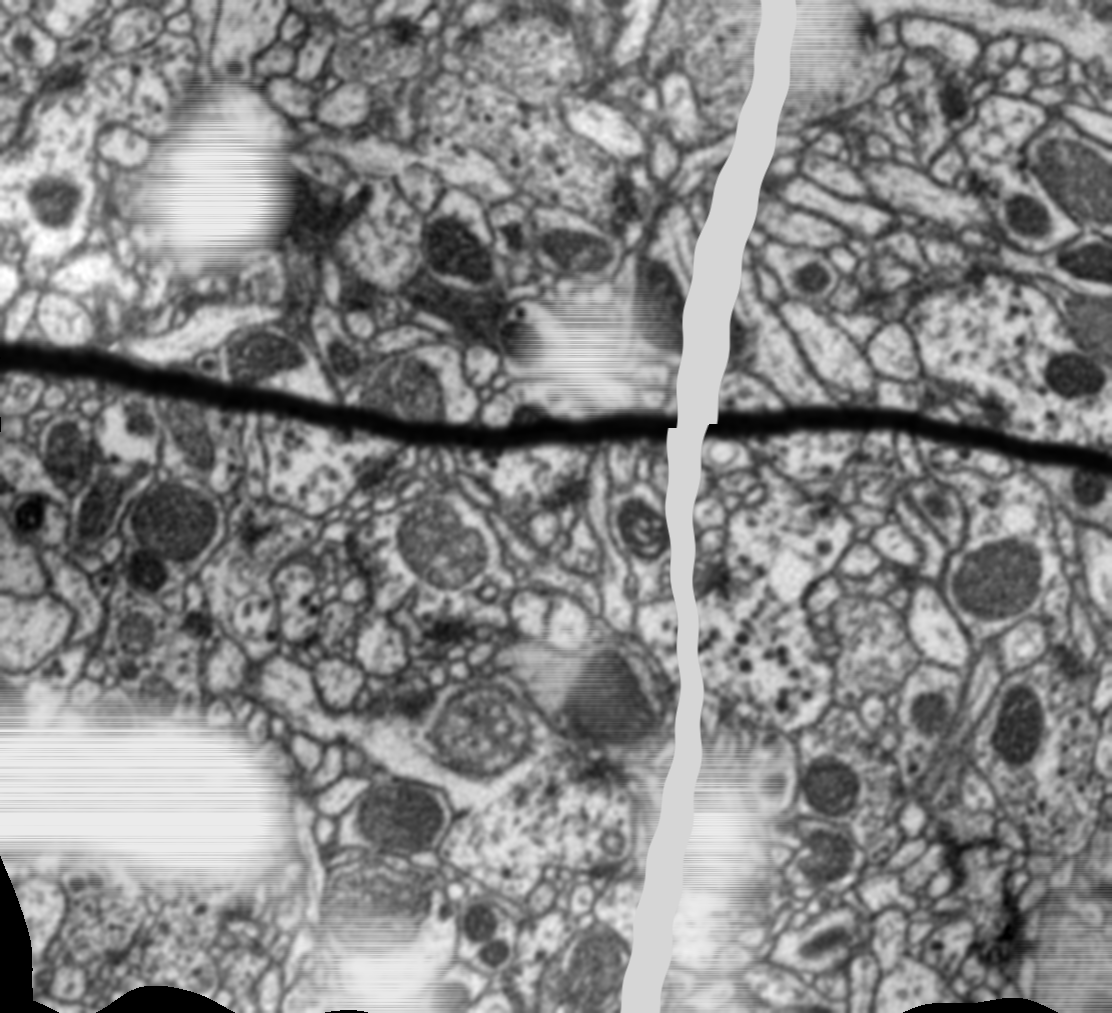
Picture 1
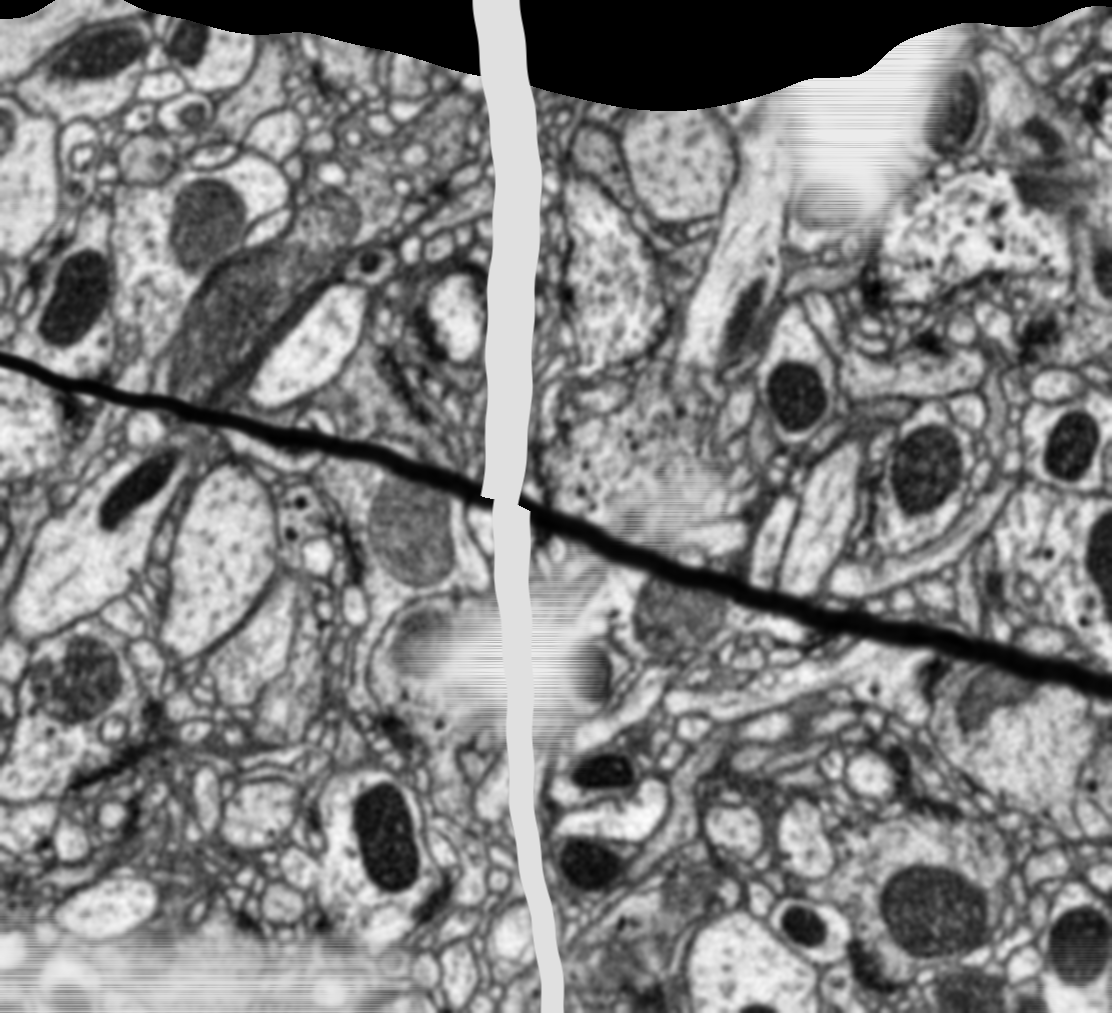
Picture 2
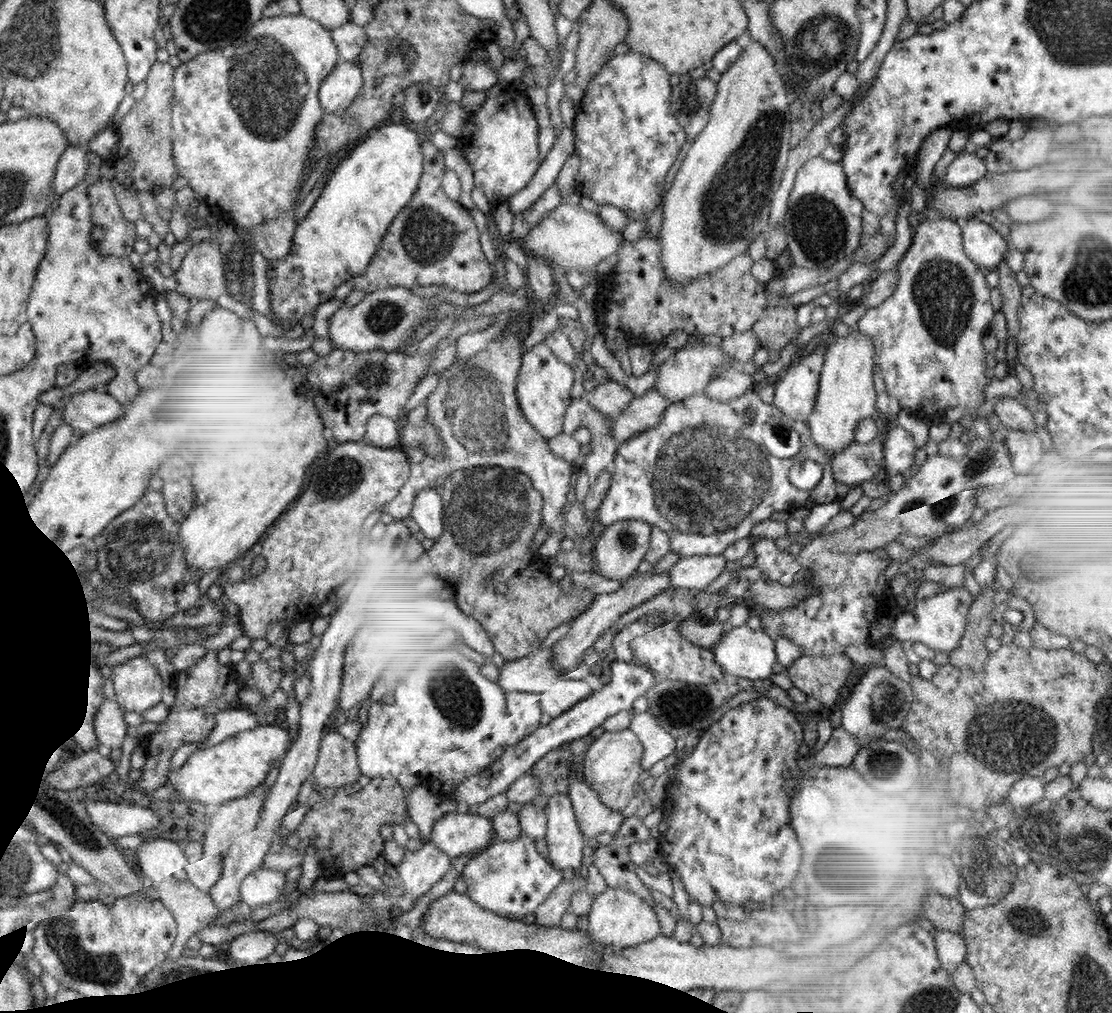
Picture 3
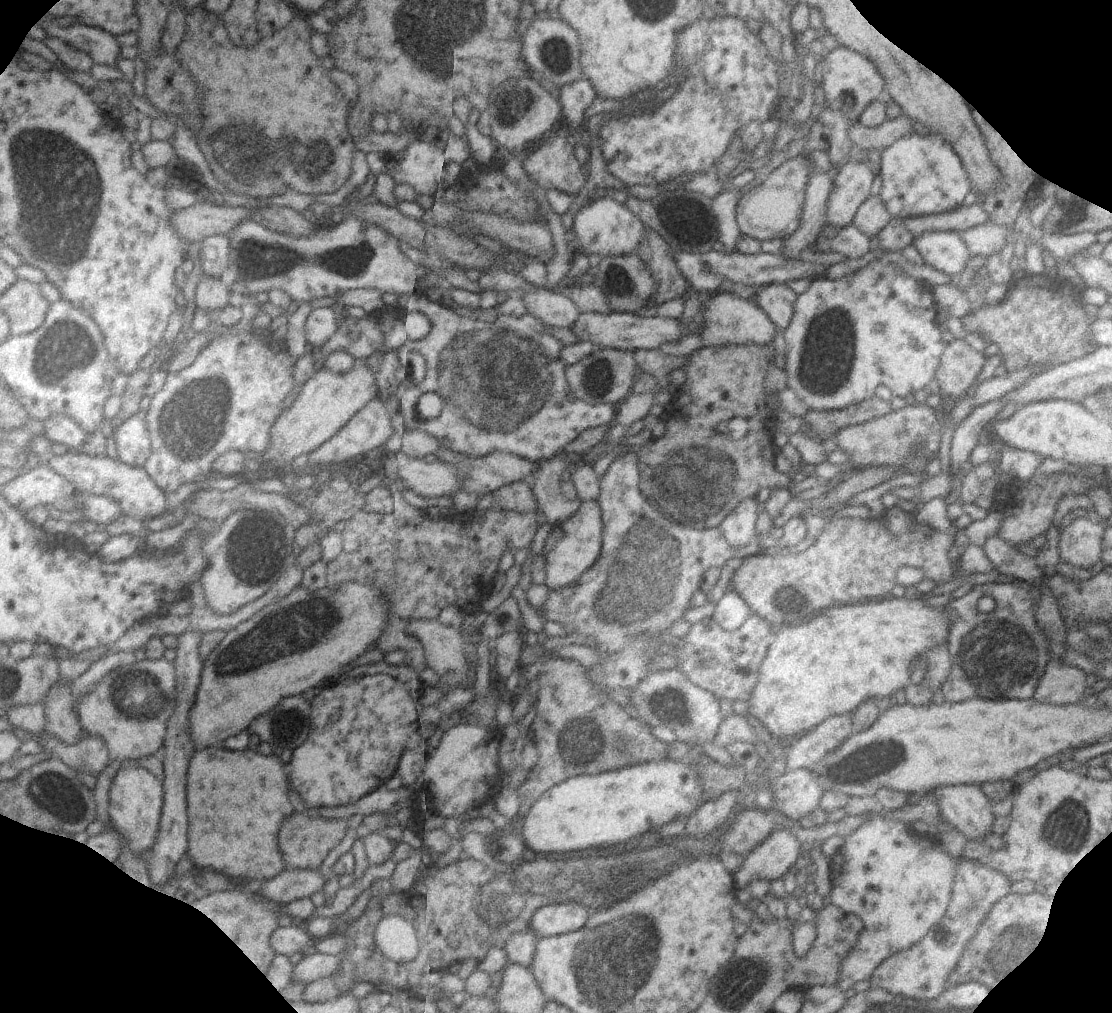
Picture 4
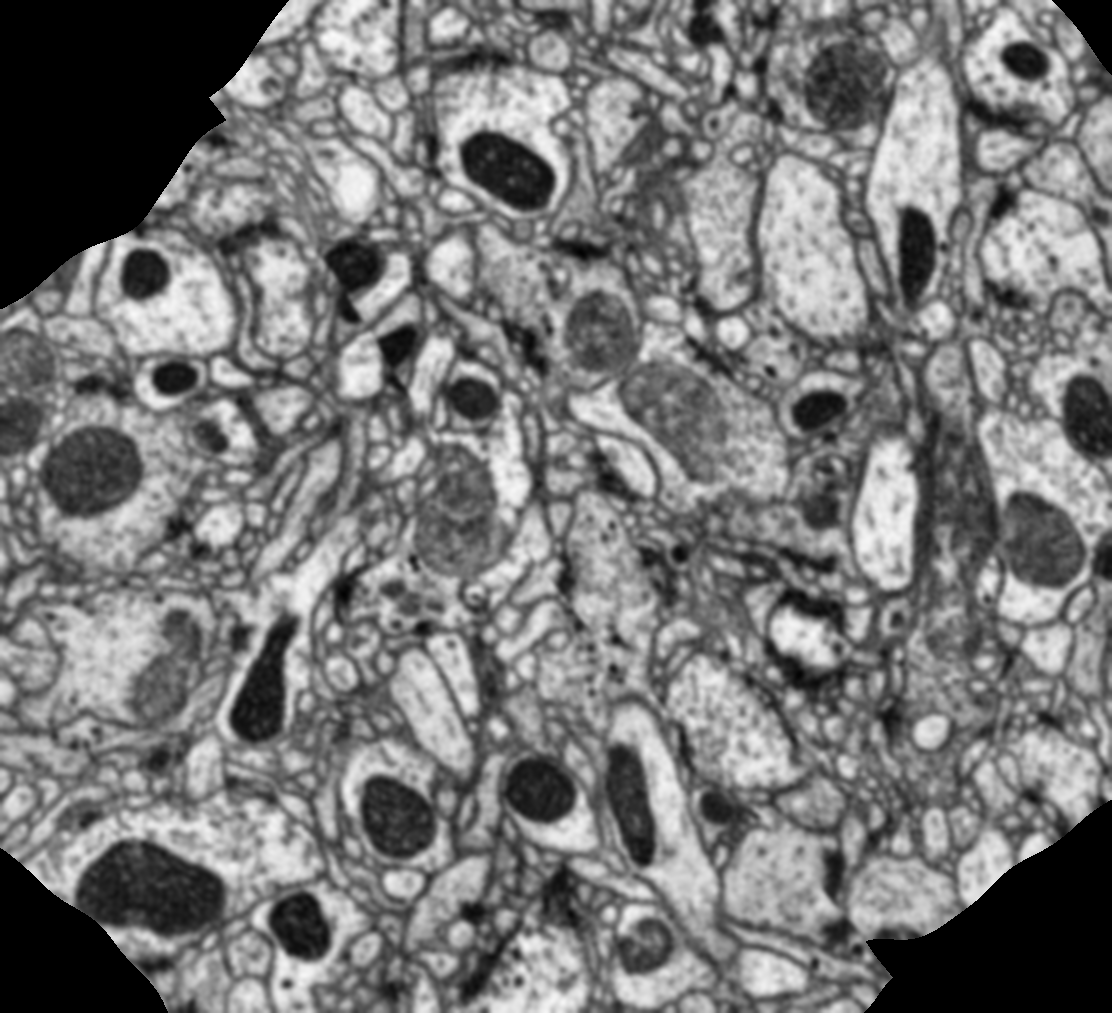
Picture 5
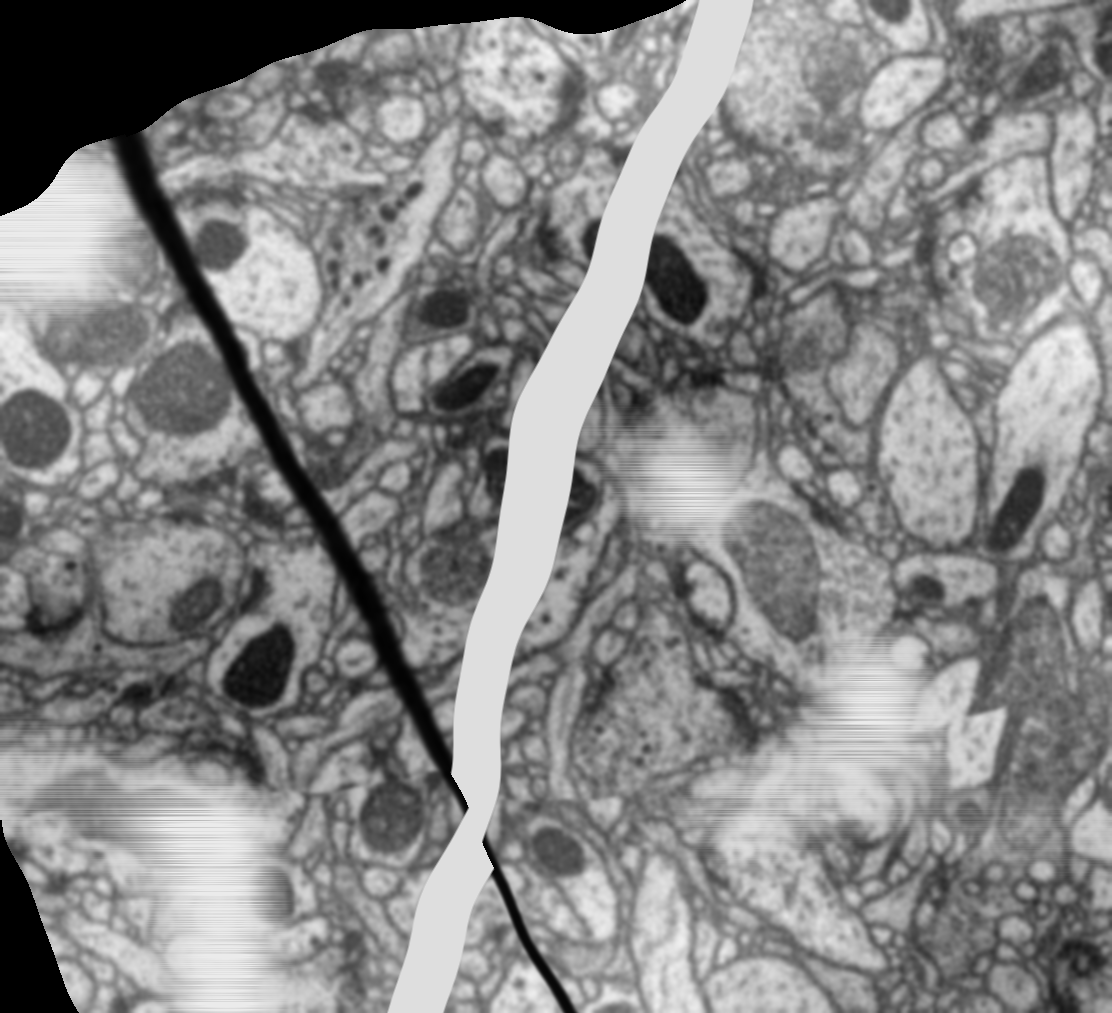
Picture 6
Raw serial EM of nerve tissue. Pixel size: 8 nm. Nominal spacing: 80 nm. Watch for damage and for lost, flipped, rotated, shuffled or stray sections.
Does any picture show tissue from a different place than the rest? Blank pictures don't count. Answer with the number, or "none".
1

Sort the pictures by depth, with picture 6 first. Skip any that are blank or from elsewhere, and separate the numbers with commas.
6, 2, 5, 4, 3

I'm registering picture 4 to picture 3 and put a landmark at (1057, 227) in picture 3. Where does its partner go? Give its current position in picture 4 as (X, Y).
(62, 406)

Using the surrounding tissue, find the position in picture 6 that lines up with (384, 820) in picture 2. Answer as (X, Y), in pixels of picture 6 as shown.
(676, 291)

